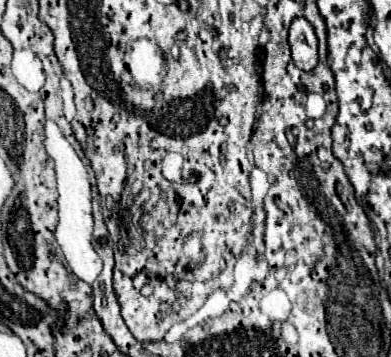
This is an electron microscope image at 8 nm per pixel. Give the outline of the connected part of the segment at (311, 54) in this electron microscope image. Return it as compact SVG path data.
M293 20L289 28L291 58L297 68L309 72L317 64L317 36L307 20Z

